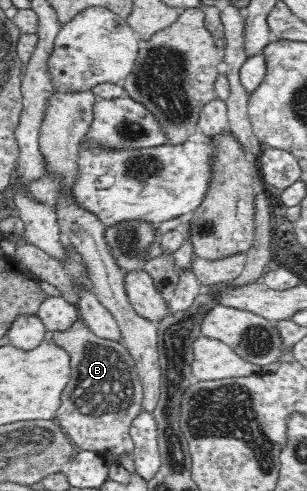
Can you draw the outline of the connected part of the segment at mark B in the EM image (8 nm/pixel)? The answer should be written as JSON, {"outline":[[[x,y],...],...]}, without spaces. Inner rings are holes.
{"outline":[[[82,319],[71,326],[69,332],[55,332],[52,341],[69,355],[71,376],[67,386],[61,392],[61,404],[55,412],[54,420],[59,424],[74,446],[83,451],[99,453],[108,465],[119,465],[120,457],[133,454],[134,444],[131,440],[131,423],[142,412],[143,387],[136,369],[135,360],[124,344],[97,336]]]}

